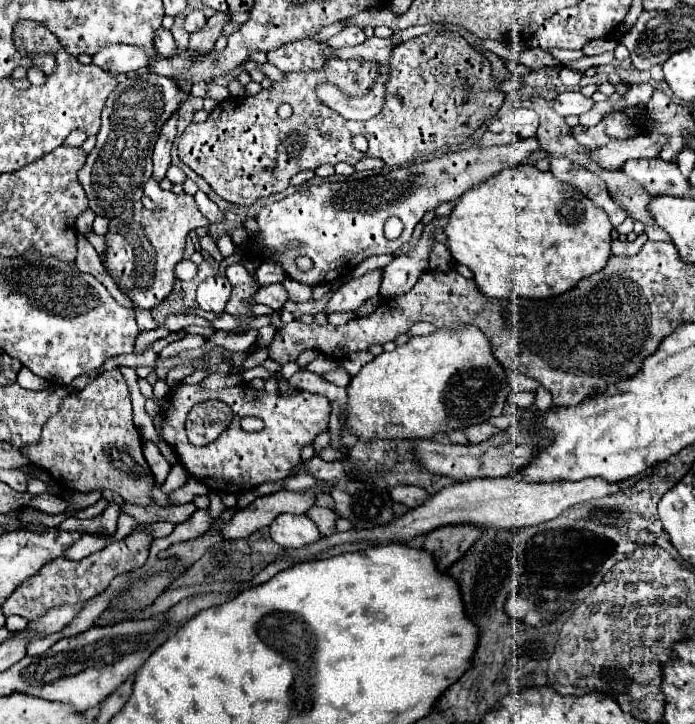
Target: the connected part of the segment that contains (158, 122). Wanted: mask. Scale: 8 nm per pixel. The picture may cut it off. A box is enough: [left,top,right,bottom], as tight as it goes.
[78,72,190,218]

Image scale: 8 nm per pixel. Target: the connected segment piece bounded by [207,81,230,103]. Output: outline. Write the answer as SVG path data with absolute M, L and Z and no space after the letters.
M213 81L207 84L207 88L211 91L211 98L215 99L218 103L230 97L230 93L226 87L219 86Z

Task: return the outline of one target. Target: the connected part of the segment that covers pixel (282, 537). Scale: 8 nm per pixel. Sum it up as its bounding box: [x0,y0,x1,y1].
[270,514,322,548]

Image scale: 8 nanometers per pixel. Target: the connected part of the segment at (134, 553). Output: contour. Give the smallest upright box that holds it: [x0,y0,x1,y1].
[2,526,154,620]

